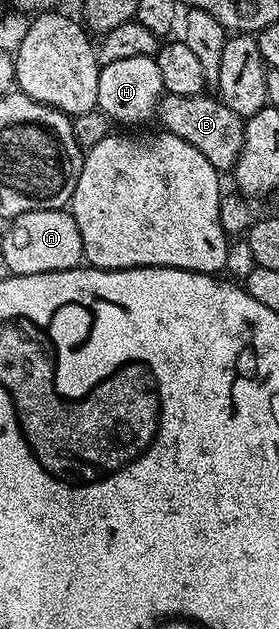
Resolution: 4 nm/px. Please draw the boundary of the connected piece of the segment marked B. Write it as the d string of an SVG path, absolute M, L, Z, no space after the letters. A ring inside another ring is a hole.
M169 92L160 96L157 109L158 127L189 142L193 150L201 150L201 154L209 158L209 162L219 173L227 174L234 169L237 158L241 154L245 120L244 117L233 114L233 110L229 110L229 106L225 106L222 100L214 95L211 95L212 97L207 95L186 96Z

